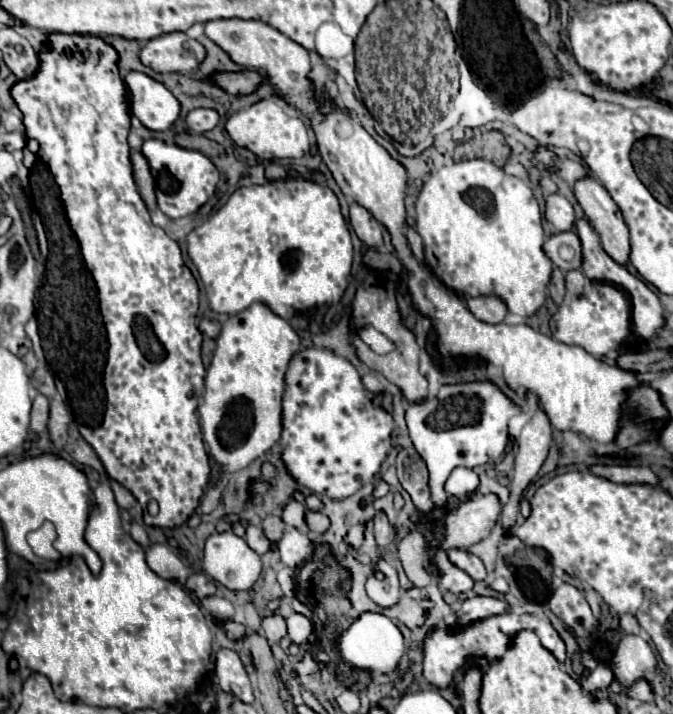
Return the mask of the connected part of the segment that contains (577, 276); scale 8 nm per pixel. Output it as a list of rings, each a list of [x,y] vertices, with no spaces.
[[[580,270],[566,272],[566,290],[572,296],[582,296],[582,290],[584,290],[584,274]]]

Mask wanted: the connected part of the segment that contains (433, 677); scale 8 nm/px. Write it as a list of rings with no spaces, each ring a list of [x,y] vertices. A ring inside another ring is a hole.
[[[503,613],[486,620],[477,621],[469,626],[462,626],[458,630],[452,630],[446,626],[441,631],[433,632],[424,640],[422,652],[424,652],[424,660],[422,660],[422,676],[426,682],[438,686],[438,688],[446,688],[452,684],[454,674],[464,667],[470,658],[486,658],[488,661],[502,658],[511,644],[512,638],[520,632],[520,630],[532,630],[538,634],[542,646],[546,650],[550,650],[554,654],[554,658],[562,664],[566,660],[566,646],[562,642],[562,638],[558,636],[558,632],[552,628],[552,624],[544,618],[536,618],[531,614],[525,613],[515,615],[512,613]]]

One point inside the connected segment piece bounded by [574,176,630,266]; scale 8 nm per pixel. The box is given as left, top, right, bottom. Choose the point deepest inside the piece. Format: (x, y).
(600, 209)

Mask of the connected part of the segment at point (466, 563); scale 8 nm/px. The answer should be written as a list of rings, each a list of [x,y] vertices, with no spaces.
[[[450,550],[448,556],[450,556],[452,564],[456,564],[464,572],[468,572],[474,580],[488,578],[488,572],[486,572],[486,568],[484,568],[484,564],[482,564],[482,560],[478,556],[468,554],[466,550]]]

